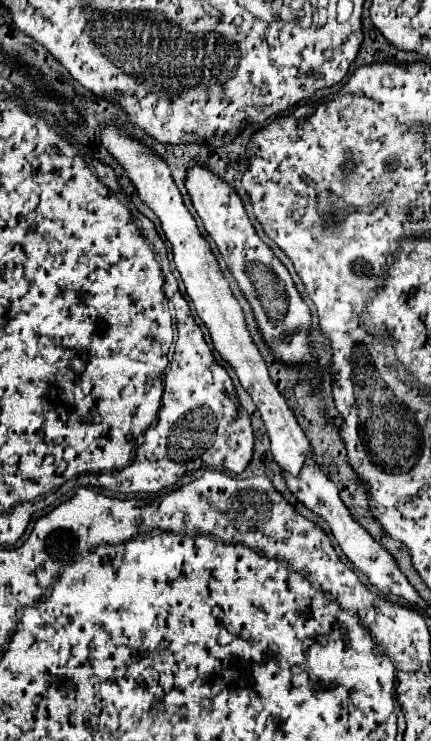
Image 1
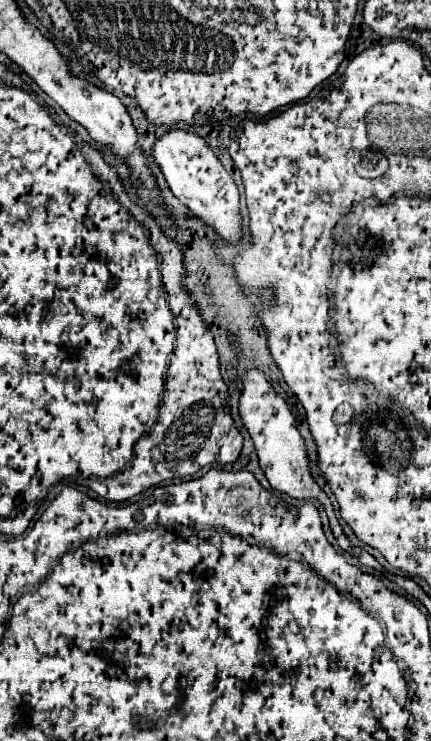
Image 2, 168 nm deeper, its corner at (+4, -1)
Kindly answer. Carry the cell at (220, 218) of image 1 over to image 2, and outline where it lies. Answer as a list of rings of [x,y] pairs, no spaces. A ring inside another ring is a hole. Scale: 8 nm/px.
[[[173,130],[155,142],[153,156],[155,162],[161,166],[171,192],[199,220],[209,224],[223,242],[231,246],[241,244],[243,232],[241,232],[241,214],[239,214],[239,190],[233,178],[225,172],[225,168],[217,160],[217,156],[209,150],[205,140],[183,130]]]

